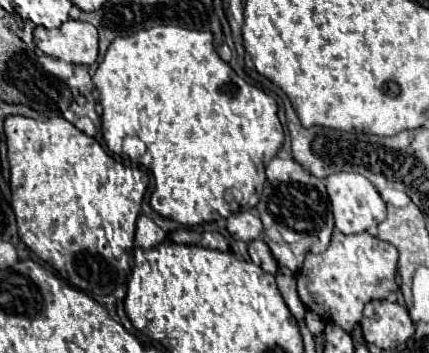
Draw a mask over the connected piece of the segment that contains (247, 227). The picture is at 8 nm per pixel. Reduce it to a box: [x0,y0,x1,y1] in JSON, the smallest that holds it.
[226,212,262,242]

